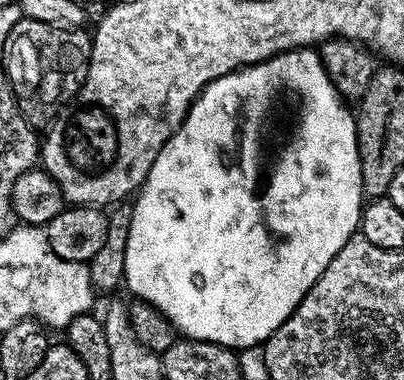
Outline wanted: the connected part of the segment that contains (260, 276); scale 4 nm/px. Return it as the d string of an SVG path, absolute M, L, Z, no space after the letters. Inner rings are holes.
M313 47L292 48L278 56L269 56L259 64L238 68L235 72L216 78L198 93L184 122L174 131L172 138L152 162L150 173L142 183L133 201L132 226L124 254L125 287L130 287L135 297L146 300L160 314L166 316L175 333L188 340L203 340L235 350L254 350L265 345L269 336L300 306L304 294L324 274L328 262L359 231L364 207L358 135L354 125L356 116L348 109L347 101L334 89Z

